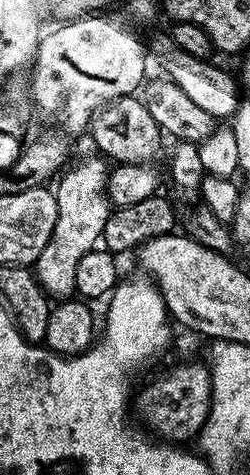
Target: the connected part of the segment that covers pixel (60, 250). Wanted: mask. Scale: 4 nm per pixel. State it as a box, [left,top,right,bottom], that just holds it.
[35,158,111,273]

